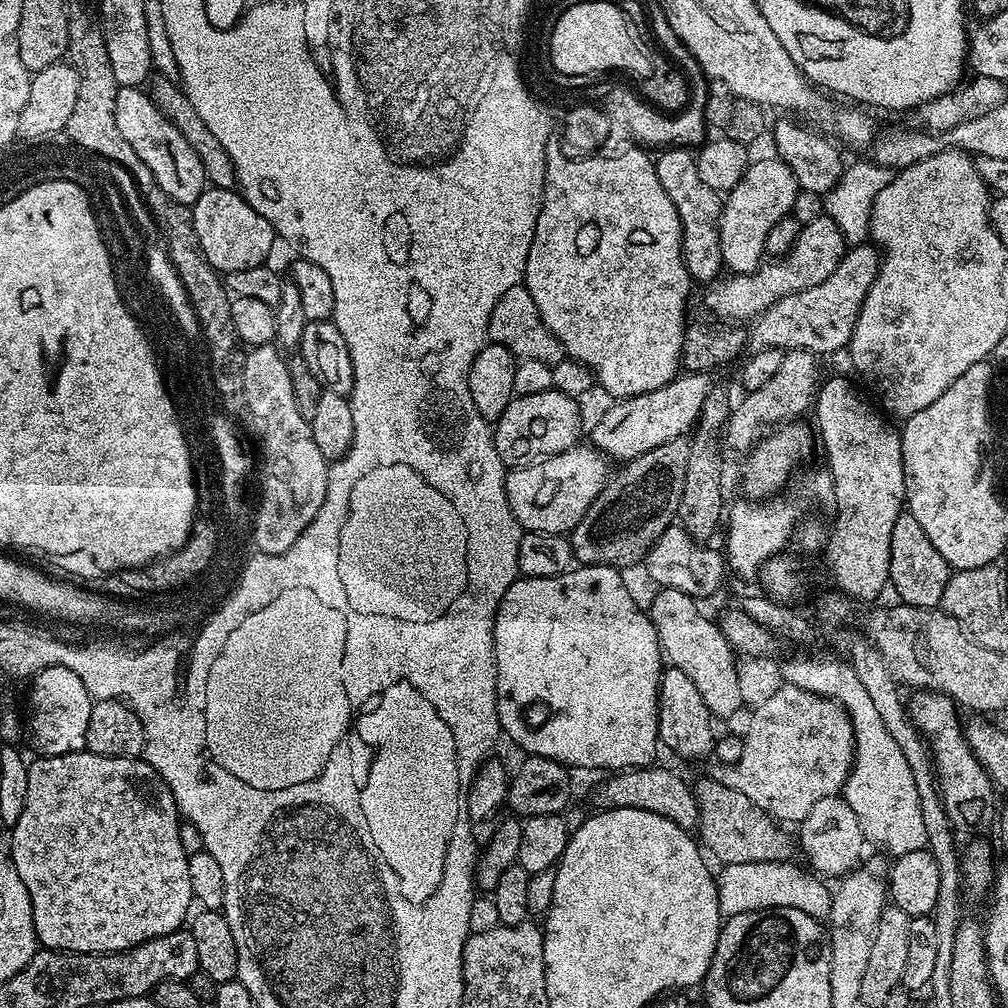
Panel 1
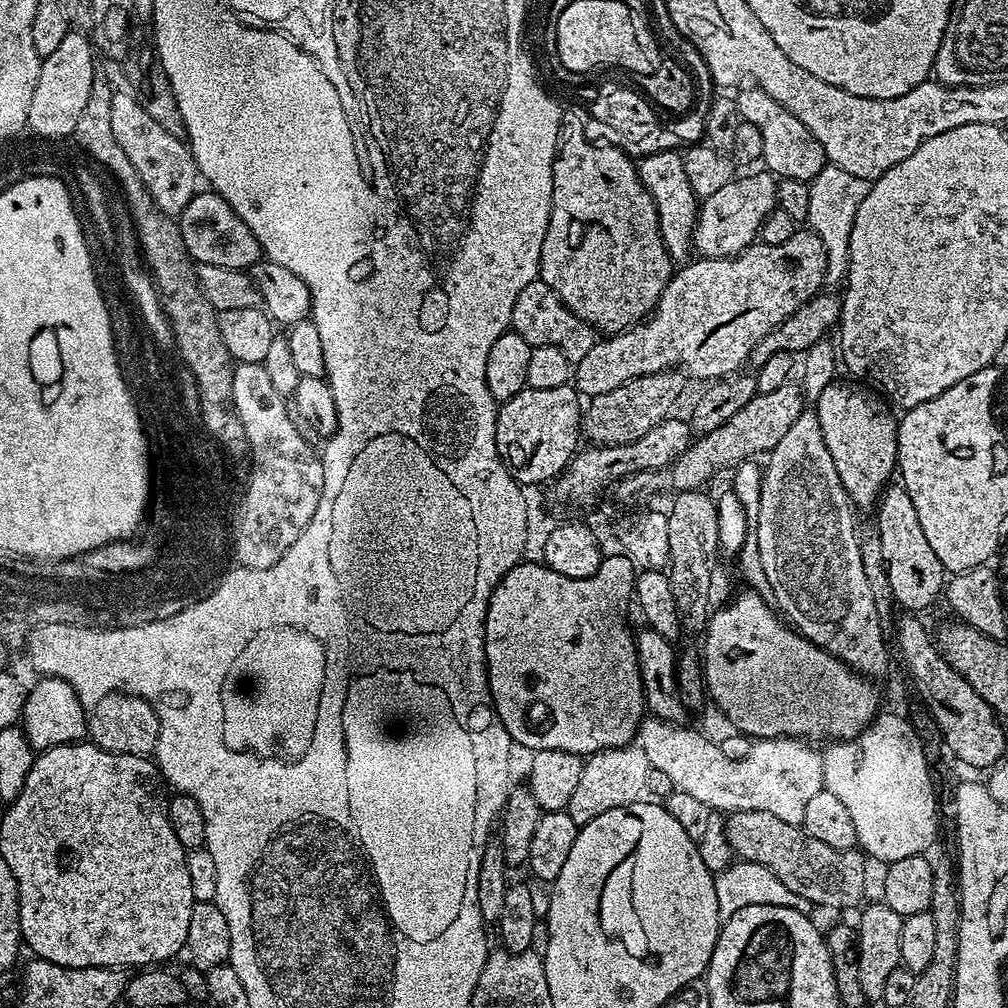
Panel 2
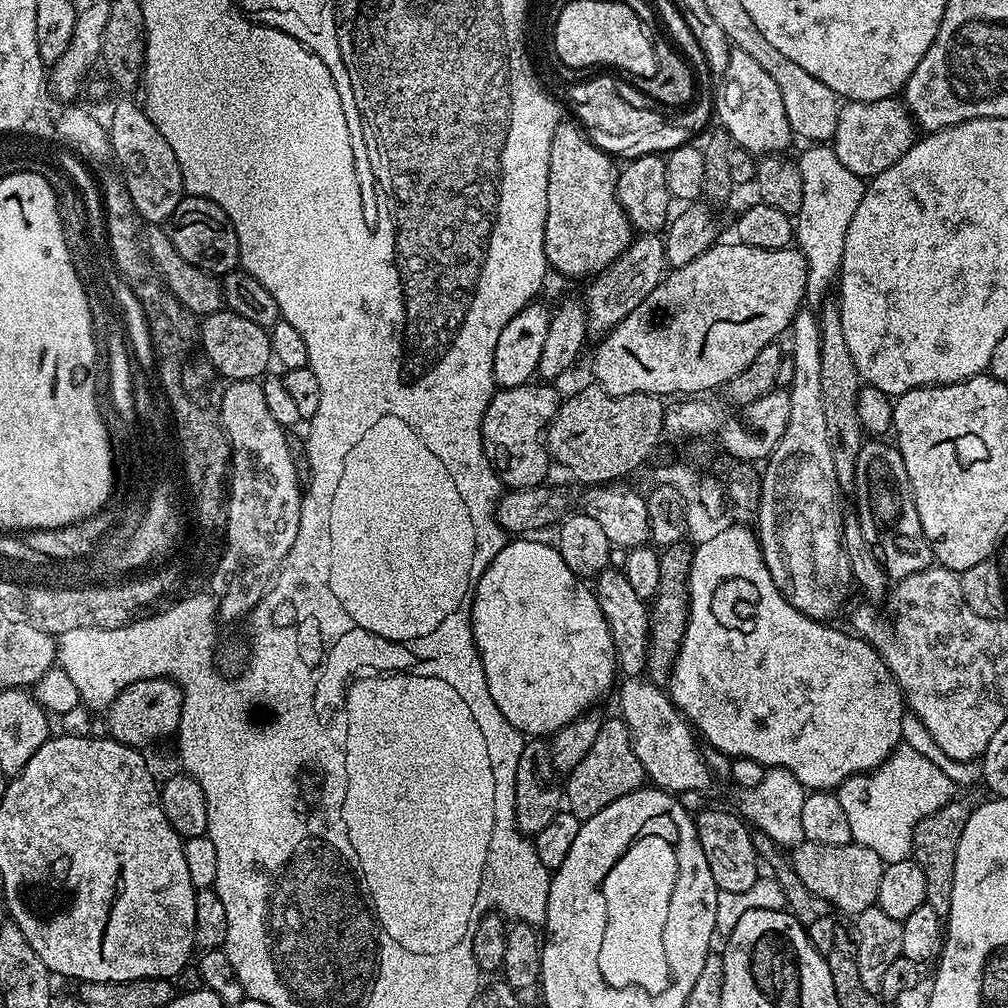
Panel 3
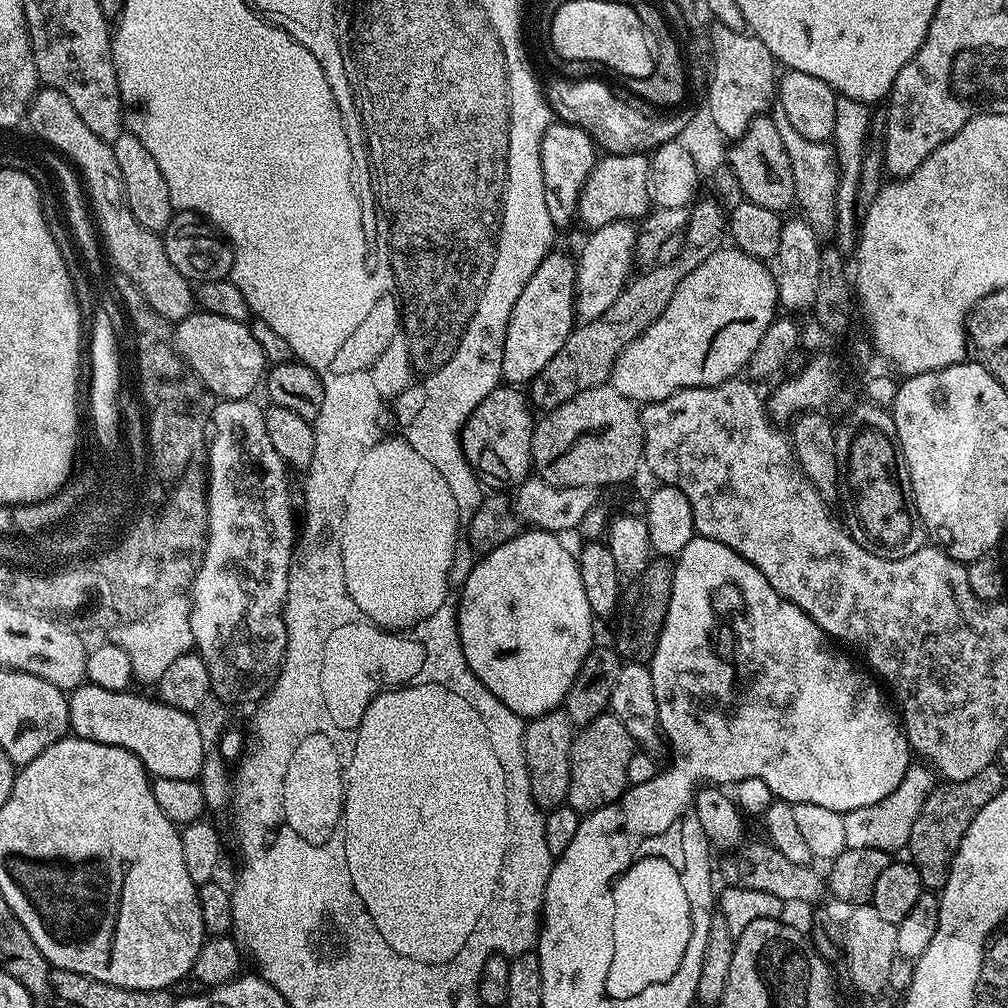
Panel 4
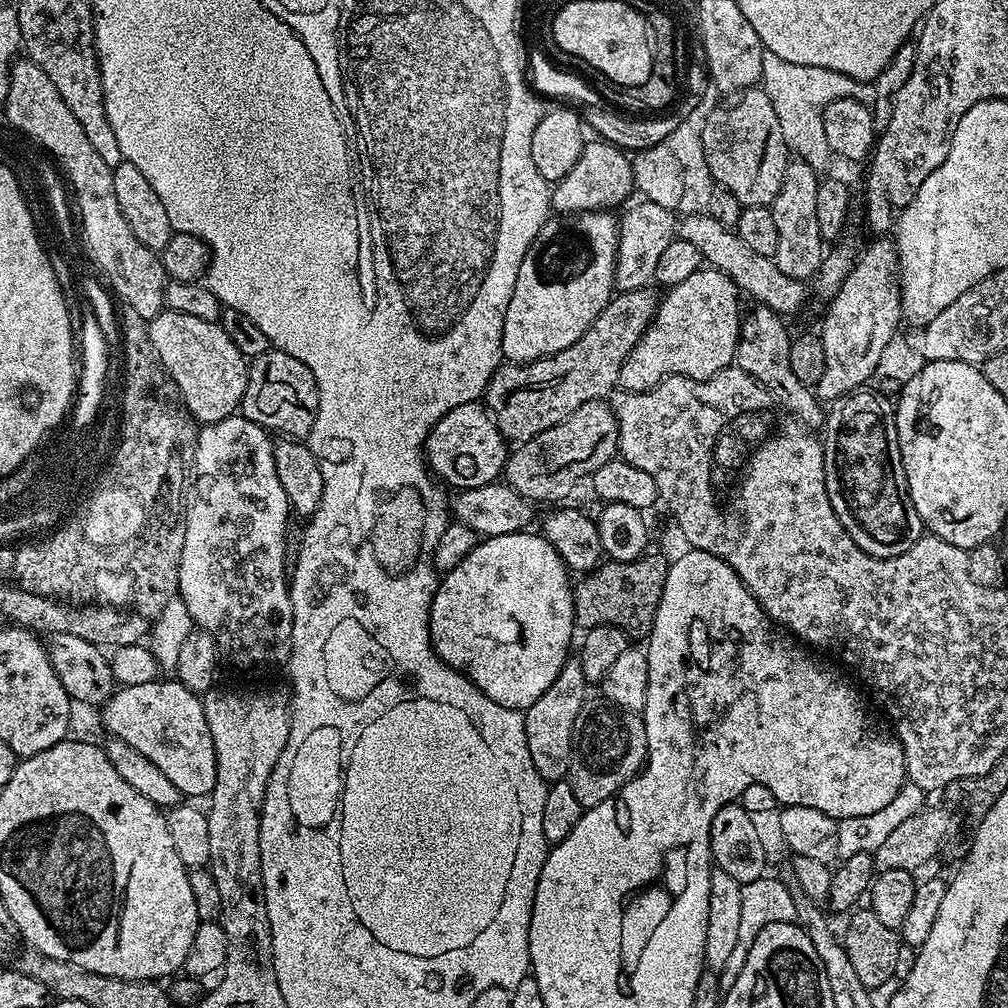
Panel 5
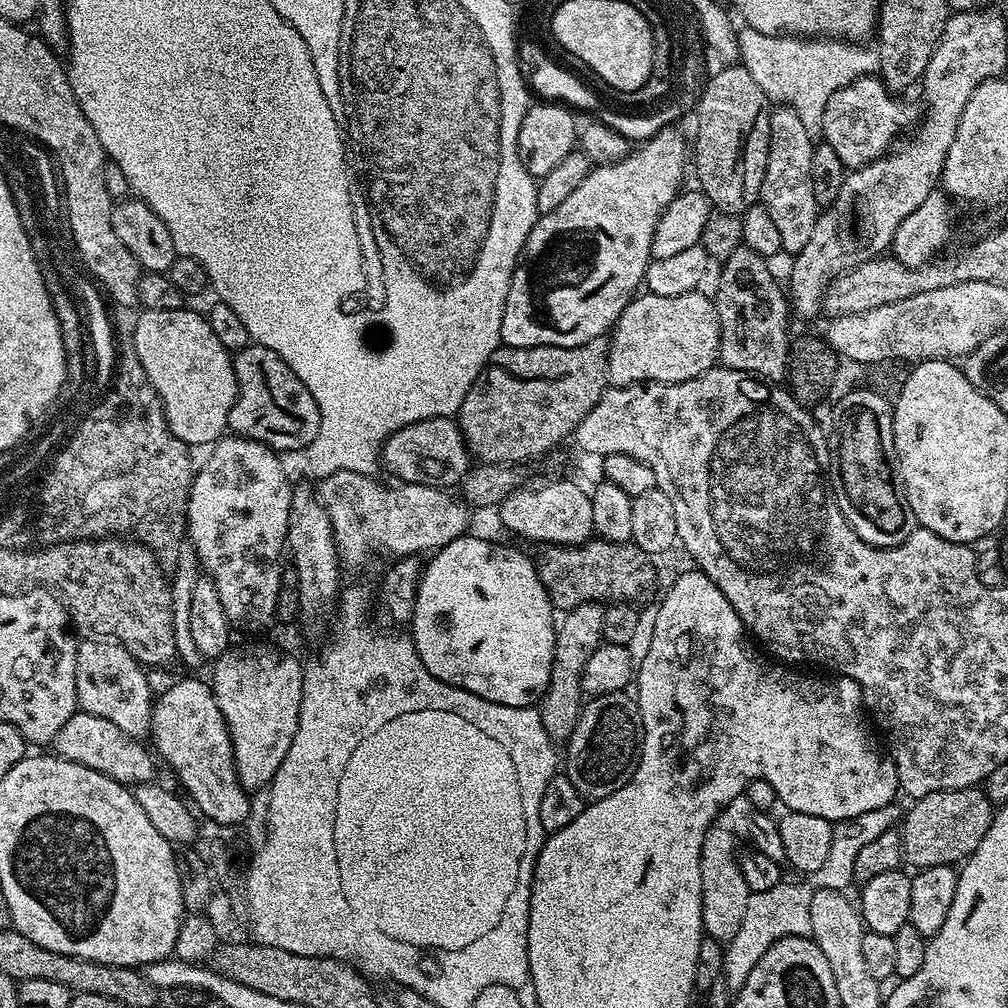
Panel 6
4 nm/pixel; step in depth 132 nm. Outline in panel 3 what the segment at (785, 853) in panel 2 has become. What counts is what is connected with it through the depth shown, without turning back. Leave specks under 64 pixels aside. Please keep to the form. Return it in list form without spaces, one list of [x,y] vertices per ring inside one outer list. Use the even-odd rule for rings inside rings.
[[[805,840],[791,849],[793,868],[803,885],[819,898],[824,898],[840,914],[859,914],[873,907],[878,898],[878,886],[882,883],[884,857],[879,851],[853,842],[842,846],[826,846]]]

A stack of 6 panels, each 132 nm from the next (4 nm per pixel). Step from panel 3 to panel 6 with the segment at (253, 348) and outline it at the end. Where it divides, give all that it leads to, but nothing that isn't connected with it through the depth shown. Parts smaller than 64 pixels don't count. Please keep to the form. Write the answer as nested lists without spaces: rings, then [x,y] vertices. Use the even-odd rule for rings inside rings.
[[[185,306],[174,310],[144,310],[136,320],[136,329],[130,332],[138,362],[146,370],[146,378],[164,395],[166,422],[170,430],[187,446],[205,444],[211,446],[229,431],[230,410],[236,401],[236,375],[232,365],[233,353],[218,342],[210,322],[200,313],[191,312]]]

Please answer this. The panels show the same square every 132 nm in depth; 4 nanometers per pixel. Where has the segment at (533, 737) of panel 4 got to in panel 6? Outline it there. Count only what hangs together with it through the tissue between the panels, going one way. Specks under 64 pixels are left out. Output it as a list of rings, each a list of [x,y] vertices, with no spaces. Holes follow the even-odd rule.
[[[597,602],[594,604],[579,604],[567,609],[564,616],[559,617],[555,625],[556,645],[554,646],[554,658],[552,659],[552,673],[548,689],[539,701],[540,718],[546,734],[553,742],[567,742],[572,737],[574,726],[580,717],[582,707],[582,689],[580,679],[582,670],[592,651],[600,647],[604,631],[602,630],[602,614],[605,605]]]

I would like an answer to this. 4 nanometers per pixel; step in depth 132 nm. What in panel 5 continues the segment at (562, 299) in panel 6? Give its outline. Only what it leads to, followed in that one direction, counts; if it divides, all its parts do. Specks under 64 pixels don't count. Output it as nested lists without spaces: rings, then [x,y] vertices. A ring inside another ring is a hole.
[[[611,211],[603,212],[577,212],[575,214],[560,214],[550,218],[542,226],[542,230],[534,238],[530,250],[526,250],[526,258],[522,258],[522,266],[518,266],[518,282],[514,282],[514,294],[510,294],[510,306],[506,306],[506,318],[502,326],[502,346],[500,351],[505,361],[513,364],[528,364],[531,360],[541,360],[543,356],[558,354],[558,350],[566,350],[570,342],[578,342],[582,334],[586,334],[588,327],[602,314],[602,310],[611,302],[616,288],[616,247],[620,226],[617,217]]]

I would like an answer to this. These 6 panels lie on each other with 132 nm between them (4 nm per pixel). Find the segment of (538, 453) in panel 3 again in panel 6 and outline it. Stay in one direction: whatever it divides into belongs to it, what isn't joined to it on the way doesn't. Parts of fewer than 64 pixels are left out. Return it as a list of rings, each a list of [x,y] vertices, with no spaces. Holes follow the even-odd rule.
[[[453,417],[426,418],[390,434],[383,443],[382,464],[397,476],[397,481],[448,490],[459,485],[467,474],[470,449],[459,423]]]

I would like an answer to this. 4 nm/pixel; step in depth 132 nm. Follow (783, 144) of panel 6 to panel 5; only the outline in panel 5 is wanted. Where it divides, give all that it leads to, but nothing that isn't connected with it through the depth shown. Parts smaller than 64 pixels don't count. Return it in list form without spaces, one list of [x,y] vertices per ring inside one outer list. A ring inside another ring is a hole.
[[[793,159],[786,166],[782,188],[778,190],[770,205],[774,222],[778,225],[778,250],[774,257],[778,270],[782,270],[782,274],[790,274],[790,278],[805,282],[811,281],[817,275],[826,253],[826,243],[818,230],[819,183],[816,176],[818,176],[817,171],[805,160]]]

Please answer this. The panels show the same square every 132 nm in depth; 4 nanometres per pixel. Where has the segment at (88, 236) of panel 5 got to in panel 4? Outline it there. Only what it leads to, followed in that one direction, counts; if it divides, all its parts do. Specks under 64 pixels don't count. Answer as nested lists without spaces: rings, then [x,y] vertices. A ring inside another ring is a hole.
[[[41,87],[32,97],[32,102],[28,106],[28,123],[31,131],[35,134],[37,132],[48,143],[46,145],[55,149],[78,173],[79,179],[86,189],[87,199],[90,201],[90,211],[94,217],[95,227],[98,229],[99,239],[106,249],[107,258],[109,256],[112,259],[111,267],[119,275],[130,278],[130,282],[134,282],[134,286],[138,286],[138,290],[142,290],[142,298],[146,298],[146,302],[150,302],[150,306],[154,306],[154,310],[158,310],[158,314],[162,314],[162,318],[166,318],[170,322],[178,322],[189,316],[198,304],[193,285],[182,274],[178,274],[178,270],[174,270],[170,258],[166,258],[163,239],[157,233],[141,226],[138,218],[134,218],[134,214],[128,209],[128,199],[124,196],[124,183],[120,180],[118,170],[118,158],[114,158],[111,143],[98,138],[98,134],[94,134],[94,130],[88,129],[86,122],[82,122],[82,118],[78,118],[78,110],[74,110],[74,106],[70,106],[70,98],[66,98],[66,94],[62,94],[56,88]]]

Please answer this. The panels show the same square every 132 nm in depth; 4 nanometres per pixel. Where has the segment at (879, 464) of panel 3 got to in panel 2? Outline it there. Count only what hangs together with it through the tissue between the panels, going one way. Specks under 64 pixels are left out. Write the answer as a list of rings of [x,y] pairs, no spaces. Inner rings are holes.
[[[902,486],[892,487],[885,487],[884,495],[878,501],[874,527],[881,536],[882,558],[885,559],[886,574],[889,575],[897,605],[909,613],[920,614],[939,596],[941,599],[946,588],[946,570],[942,562],[938,562],[938,554],[934,554],[922,525],[918,523],[918,514],[914,511],[914,502],[910,502],[910,494]]]

